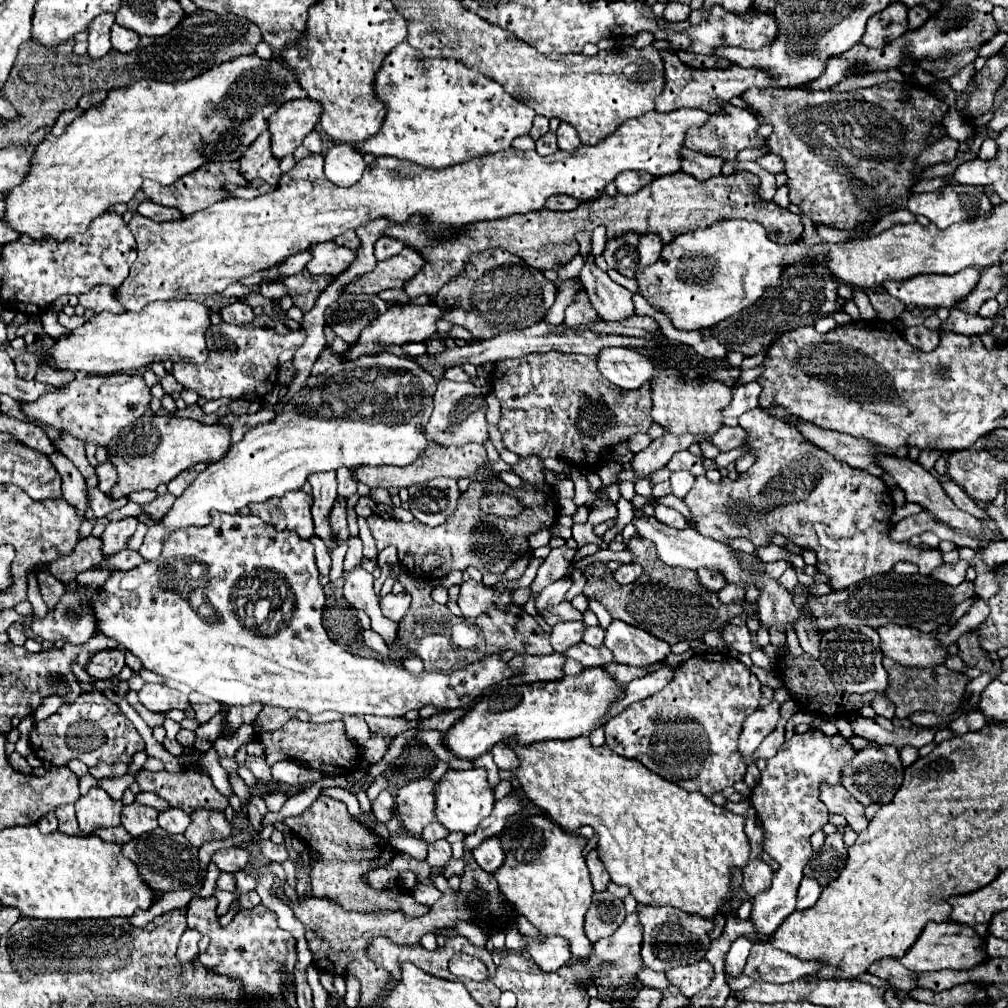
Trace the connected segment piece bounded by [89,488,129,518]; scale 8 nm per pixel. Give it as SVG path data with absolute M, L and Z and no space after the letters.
M91 488L89 490L89 504L95 512L97 518L103 518L107 514L111 514L117 508L123 508L129 502L129 498L119 498L119 500L111 500L107 494L103 494L99 488Z

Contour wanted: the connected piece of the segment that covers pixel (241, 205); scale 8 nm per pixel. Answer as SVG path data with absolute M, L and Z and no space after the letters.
M683 108L669 114L647 112L639 118L627 120L623 126L619 126L611 136L607 136L599 144L595 146L581 144L577 150L569 154L559 150L551 156L539 156L535 150L521 152L515 148L507 148L503 152L467 160L463 164L441 168L441 170L431 170L419 164L411 164L407 160L381 156L371 166L367 166L363 178L349 188L339 188L333 182L329 182L323 174L323 156L309 154L307 158L299 160L291 172L281 176L277 190L263 194L259 198L253 198L253 200L227 198L227 200L215 202L211 208L195 212L193 216L173 220L173 222L161 222L161 224L141 214L135 214L129 222L129 230L137 240L139 256L131 266L129 278L119 288L119 302L131 312L141 312L141 308L145 308L149 302L155 302L155 300L181 300L181 298L187 298L189 294L205 296L205 294L223 292L229 284L241 280L251 272L267 270L277 262L283 262L289 256L311 248L313 244L333 240L345 230L355 230L361 224L367 224L369 220L375 220L379 216L385 216L395 224L405 224L409 216L421 214L423 218L427 218L427 230L431 234L435 234L439 240L451 240L453 234L461 230L465 224L541 210L545 206L545 200L553 194L569 194L581 202L593 200L601 196L605 192L605 186L625 170L645 170L653 176L679 172L681 170L679 150L683 146L687 128L695 124L705 124L705 122L707 122L707 112L703 110Z

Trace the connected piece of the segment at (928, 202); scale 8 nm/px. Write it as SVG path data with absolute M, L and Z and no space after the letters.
M947 184L937 192L911 194L907 210L927 216L941 230L945 230L955 222L987 214L991 210L991 202L983 194L981 186Z

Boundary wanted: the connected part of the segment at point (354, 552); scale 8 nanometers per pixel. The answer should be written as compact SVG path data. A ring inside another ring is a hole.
M349 538L349 548L347 548L347 554L345 554L345 572L349 572L351 568L359 566L361 558L363 558L363 544L359 538Z

